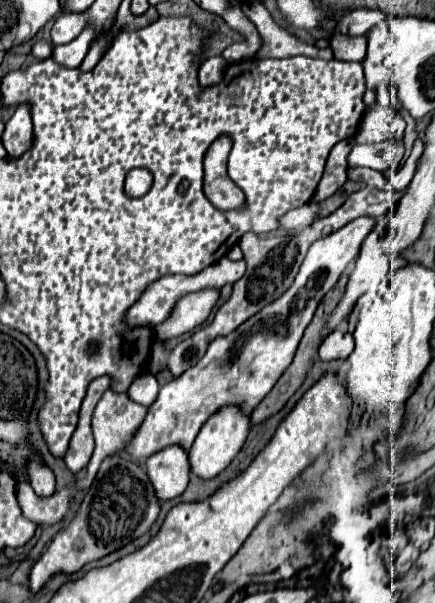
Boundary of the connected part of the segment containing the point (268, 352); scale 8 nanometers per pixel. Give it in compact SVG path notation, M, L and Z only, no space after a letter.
M359 216L337 232L313 242L305 262L299 268L297 280L289 292L285 292L285 296L269 304L269 308L263 308L257 316L249 318L231 334L213 340L207 354L193 368L165 384L161 392L155 376L139 376L131 384L131 400L149 406L149 412L131 442L131 456L137 460L149 458L167 446L181 446L183 450L189 450L207 418L211 418L223 406L237 406L245 416L249 416L291 364L293 352L297 350L301 336L311 322L319 300L335 286L347 264L357 258L359 248L373 226L375 218Z

